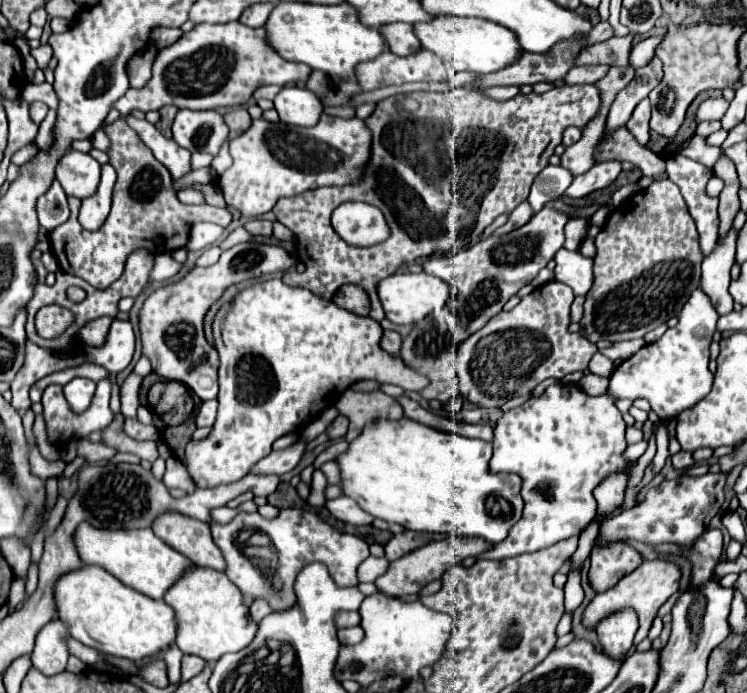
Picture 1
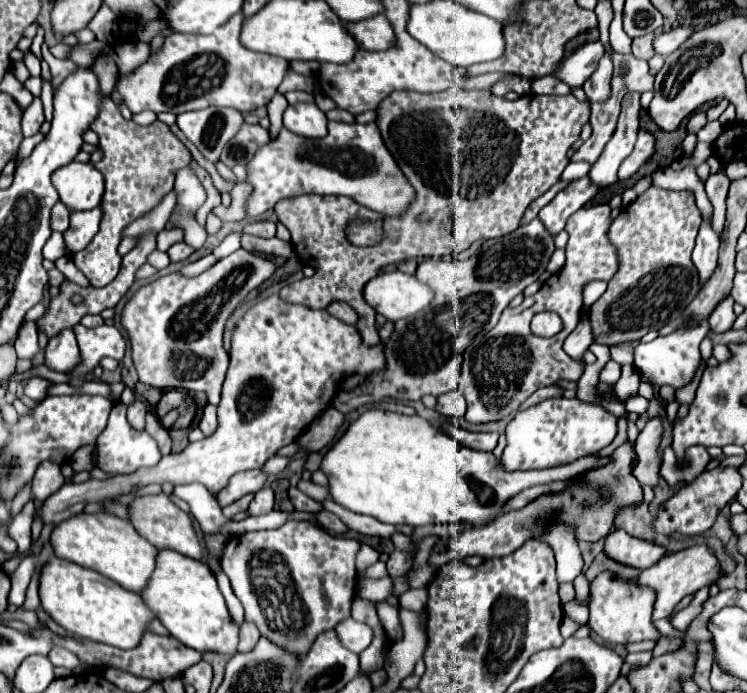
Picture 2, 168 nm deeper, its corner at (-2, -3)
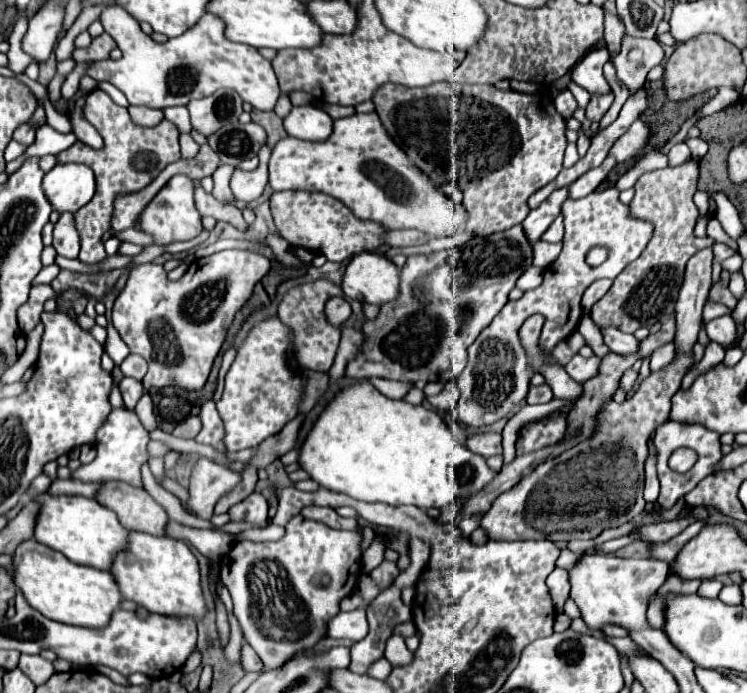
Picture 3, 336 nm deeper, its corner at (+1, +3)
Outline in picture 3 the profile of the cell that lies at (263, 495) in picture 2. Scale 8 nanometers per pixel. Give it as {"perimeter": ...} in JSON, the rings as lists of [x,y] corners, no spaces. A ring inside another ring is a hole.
{"perimeter":[[[253,492],[247,496],[247,500],[235,504],[231,510],[229,510],[229,516],[231,520],[237,520],[237,522],[253,522],[253,524],[259,524],[259,526],[265,526],[265,520],[267,520],[267,500],[261,492]]]}

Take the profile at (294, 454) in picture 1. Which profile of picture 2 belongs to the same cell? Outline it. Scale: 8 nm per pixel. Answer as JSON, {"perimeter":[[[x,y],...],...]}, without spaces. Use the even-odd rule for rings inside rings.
{"perimeter":[[[246,470],[246,472],[240,472],[240,474],[234,474],[226,488],[222,488],[218,494],[216,494],[216,502],[220,504],[220,508],[232,504],[234,500],[242,498],[244,494],[250,494],[250,492],[258,492],[266,482],[266,474],[262,470]]]}

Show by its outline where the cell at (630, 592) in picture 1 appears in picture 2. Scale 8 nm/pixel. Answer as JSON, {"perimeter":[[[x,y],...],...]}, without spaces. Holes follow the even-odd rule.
{"perimeter":[[[698,544],[698,546],[690,546],[686,550],[680,550],[676,554],[666,554],[658,564],[654,564],[652,568],[646,568],[638,578],[634,578],[640,584],[652,586],[656,590],[656,606],[654,606],[654,620],[658,618],[666,618],[670,616],[670,612],[676,608],[676,604],[684,598],[690,596],[694,592],[698,592],[704,586],[712,586],[716,584],[720,578],[724,576],[722,568],[720,568],[720,560],[716,558],[714,550],[708,548],[706,544]]]}

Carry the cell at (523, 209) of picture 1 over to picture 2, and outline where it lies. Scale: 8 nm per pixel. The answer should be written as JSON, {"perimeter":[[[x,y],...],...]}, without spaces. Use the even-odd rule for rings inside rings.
{"perimeter":[[[556,182],[546,194],[542,194],[540,198],[536,198],[530,206],[528,206],[528,210],[526,210],[526,214],[524,214],[524,218],[522,218],[522,224],[528,224],[530,220],[534,220],[536,216],[538,216],[538,212],[540,212],[540,208],[542,206],[546,206],[560,190],[564,190],[564,186],[568,186],[568,182]]]}

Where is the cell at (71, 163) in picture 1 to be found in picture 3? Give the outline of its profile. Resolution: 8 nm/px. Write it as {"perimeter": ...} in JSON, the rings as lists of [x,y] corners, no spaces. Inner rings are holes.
{"perimeter":[[[57,164],[45,174],[43,190],[57,212],[77,212],[95,194],[95,174],[85,164]]]}

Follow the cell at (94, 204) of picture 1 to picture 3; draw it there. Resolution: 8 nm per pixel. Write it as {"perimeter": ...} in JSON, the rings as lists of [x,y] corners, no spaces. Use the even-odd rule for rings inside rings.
{"perimeter":[[[65,212],[65,214],[61,214],[61,218],[55,224],[53,248],[57,250],[59,256],[77,258],[79,246],[81,246],[81,236],[79,236],[77,226],[75,226],[75,214]]]}

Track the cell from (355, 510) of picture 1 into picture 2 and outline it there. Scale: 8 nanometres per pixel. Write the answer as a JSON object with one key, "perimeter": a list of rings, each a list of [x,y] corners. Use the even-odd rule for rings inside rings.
{"perimeter":[[[328,510],[318,512],[318,514],[316,514],[316,520],[318,520],[318,524],[320,524],[322,528],[332,530],[332,532],[336,532],[336,534],[344,534],[344,532],[348,530],[346,524],[344,524],[338,516],[334,516],[332,512],[328,512]]]}

